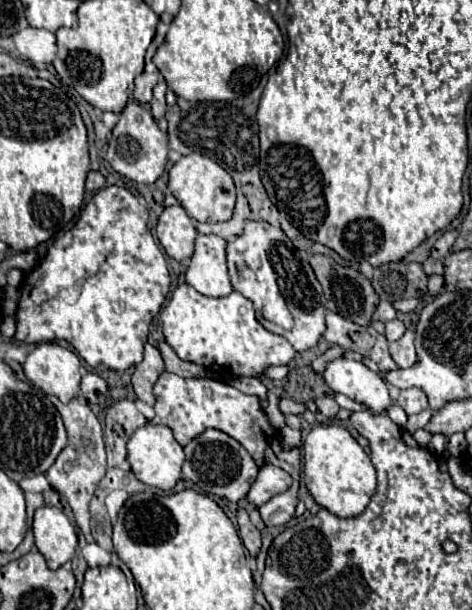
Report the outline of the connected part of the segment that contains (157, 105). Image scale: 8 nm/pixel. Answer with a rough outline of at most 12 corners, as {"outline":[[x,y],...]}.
{"outline":[[164,79],[154,87],[152,115],[154,119],[162,119],[166,113]]}

